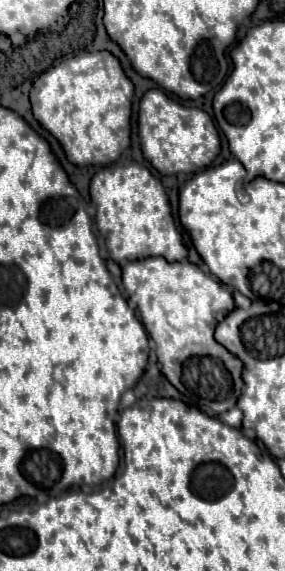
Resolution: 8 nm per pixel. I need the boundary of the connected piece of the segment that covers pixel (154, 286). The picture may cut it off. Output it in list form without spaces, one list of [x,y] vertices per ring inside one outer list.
[[[164,257],[128,261],[122,267],[122,281],[130,303],[140,309],[142,323],[156,343],[162,373],[186,401],[210,413],[224,413],[236,407],[244,389],[244,363],[214,339],[216,325],[234,309],[232,293],[198,265],[190,261],[170,263]]]

